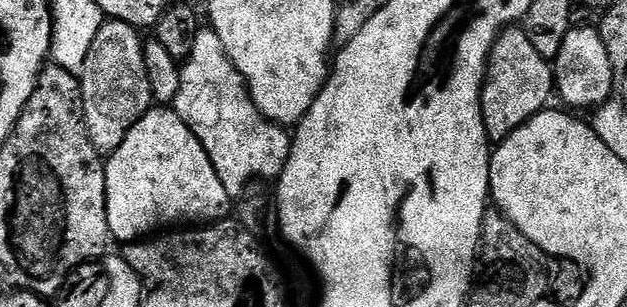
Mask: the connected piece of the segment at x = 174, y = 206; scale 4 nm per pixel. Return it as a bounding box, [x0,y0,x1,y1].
[105,109,233,244]

